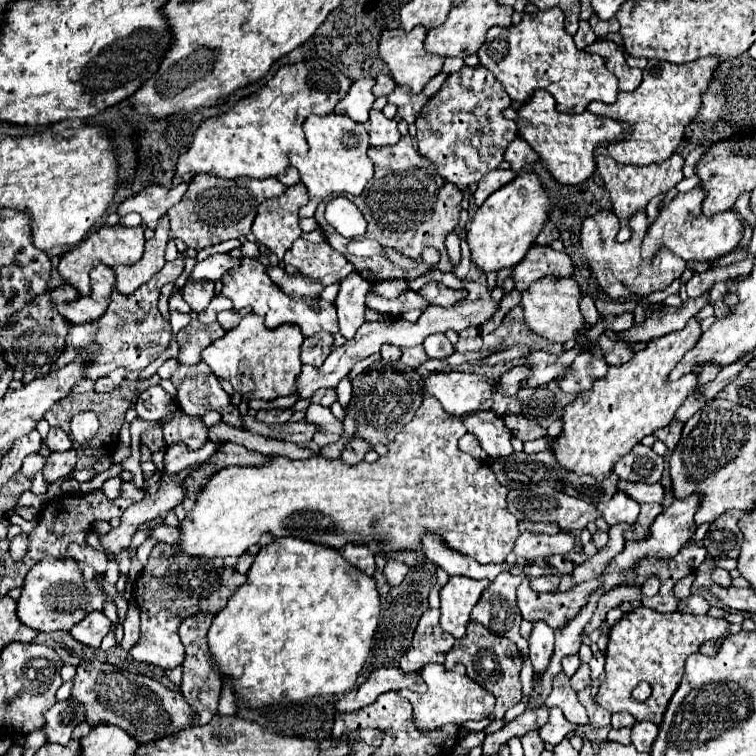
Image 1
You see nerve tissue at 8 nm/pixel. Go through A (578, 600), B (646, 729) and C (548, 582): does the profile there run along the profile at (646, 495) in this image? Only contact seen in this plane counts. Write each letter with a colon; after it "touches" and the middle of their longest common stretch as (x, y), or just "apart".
A: apart
B: apart
C: apart

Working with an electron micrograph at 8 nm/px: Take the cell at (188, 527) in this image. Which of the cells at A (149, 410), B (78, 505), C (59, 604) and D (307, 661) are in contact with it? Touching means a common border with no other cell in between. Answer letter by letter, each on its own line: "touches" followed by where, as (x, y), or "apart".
A: apart
B: apart
C: apart
D: touches (310, 542)

